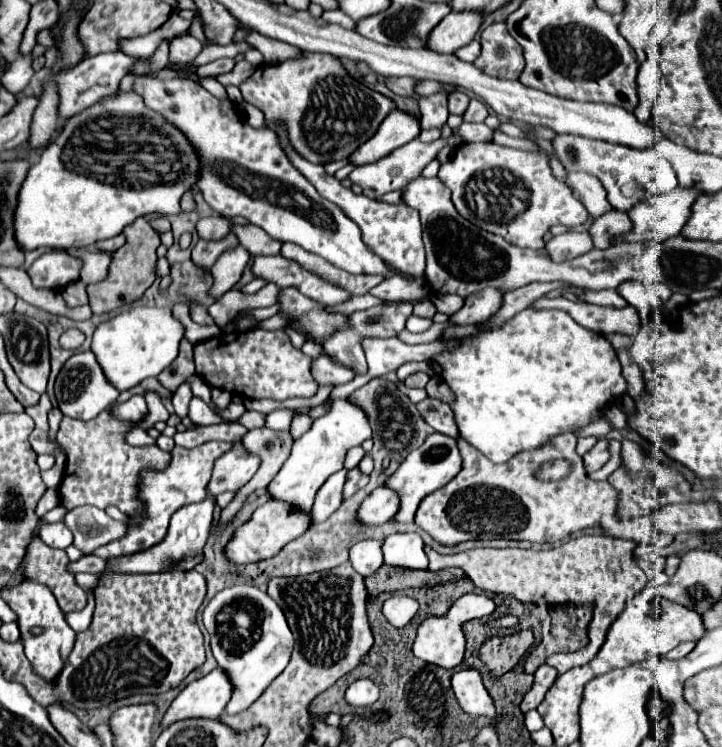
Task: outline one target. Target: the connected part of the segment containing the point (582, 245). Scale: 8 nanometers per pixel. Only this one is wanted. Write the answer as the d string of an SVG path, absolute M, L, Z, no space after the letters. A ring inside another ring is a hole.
M567 231L563 235L553 237L549 243L545 243L545 249L555 263L563 263L587 253L591 249L591 237L587 231L583 233Z

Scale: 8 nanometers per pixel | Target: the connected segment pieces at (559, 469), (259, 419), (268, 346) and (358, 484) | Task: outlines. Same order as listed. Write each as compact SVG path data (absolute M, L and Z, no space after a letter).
M565 459L555 461L555 463L545 463L545 465L539 469L539 479L545 479L545 481L563 479L563 475L567 475L567 471L569 471L569 465L565 463Z
M245 411L239 419L241 425L245 425L247 429L255 429L255 427L265 427L265 415L257 413L257 411Z
M283 329L221 333L215 339L195 345L197 375L211 387L227 389L249 399L285 401L291 397L313 397L317 393L317 381L311 375L311 363L313 357L295 349Z
M359 467L347 471L347 483L345 483L345 497L351 497L353 493L357 493L361 487L365 487L369 483L369 475L361 473Z

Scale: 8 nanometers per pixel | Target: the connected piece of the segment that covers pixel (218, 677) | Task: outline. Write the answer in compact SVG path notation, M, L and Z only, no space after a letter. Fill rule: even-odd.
M215 667L211 673L189 683L179 693L163 717L161 727L189 717L219 717L225 713L231 695L233 683L229 675L221 667Z

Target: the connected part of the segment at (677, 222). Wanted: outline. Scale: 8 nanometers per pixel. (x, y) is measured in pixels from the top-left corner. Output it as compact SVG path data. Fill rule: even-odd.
M675 187L669 193L661 193L655 195L651 199L645 199L643 203L637 203L629 215L633 219L633 229L631 235L623 235L623 239L619 241L665 241L669 237L675 237L681 233L683 223L689 221L691 215L691 205L695 203L695 199L701 195L701 191L697 187Z

